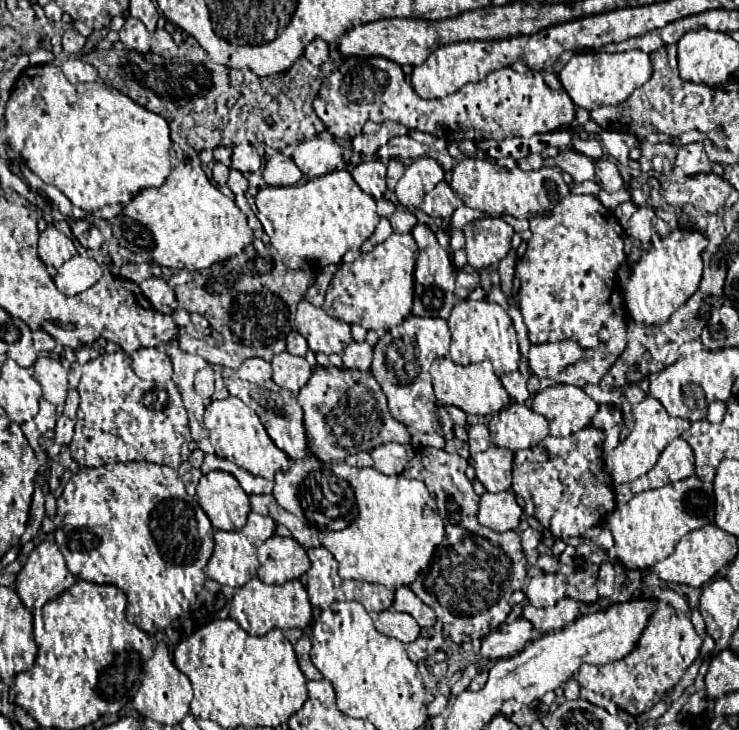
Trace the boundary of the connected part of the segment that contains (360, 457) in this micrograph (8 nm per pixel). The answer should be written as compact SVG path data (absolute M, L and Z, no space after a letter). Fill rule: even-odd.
M350 452L346 458L344 458L344 462L348 464L348 466L372 466L372 460L370 460L370 456L366 454L366 452Z

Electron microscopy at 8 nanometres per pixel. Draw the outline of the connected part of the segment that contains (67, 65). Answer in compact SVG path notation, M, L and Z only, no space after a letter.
M68 58L62 62L62 72L64 76L72 82L72 84L78 84L78 82L92 82L92 80L98 80L98 74L92 66L84 64L82 60L78 58Z

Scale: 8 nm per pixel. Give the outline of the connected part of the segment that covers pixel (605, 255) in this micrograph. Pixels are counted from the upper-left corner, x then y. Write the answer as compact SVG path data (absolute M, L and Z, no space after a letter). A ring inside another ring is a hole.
M570 194L552 210L530 218L532 238L528 240L524 258L516 266L516 274L520 278L518 312L528 328L532 344L560 342L570 338L576 340L584 350L596 348L594 344L598 330L606 320L606 312L602 310L602 306L612 306L610 294L616 292L616 270L624 262L622 238L614 232L614 228L604 216L606 212L596 200L596 196Z

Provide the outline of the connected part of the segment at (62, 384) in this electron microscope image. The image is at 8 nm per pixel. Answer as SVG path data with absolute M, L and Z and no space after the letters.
M40 356L32 366L32 370L34 370L34 378L42 386L42 398L54 406L64 404L66 392L68 392L68 380L62 364L54 358Z

